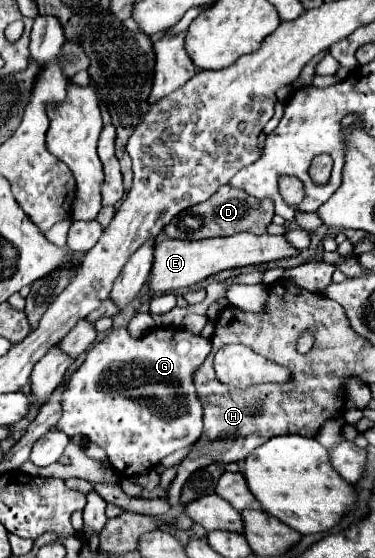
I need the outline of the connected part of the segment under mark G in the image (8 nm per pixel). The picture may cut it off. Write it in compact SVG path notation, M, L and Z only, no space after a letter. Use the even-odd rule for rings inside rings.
M156 327L140 339L130 337L126 329L114 329L100 343L94 343L92 349L88 349L84 363L70 375L68 389L62 395L64 413L54 427L60 427L60 431L64 431L70 437L76 433L86 435L90 441L106 449L108 461L118 473L126 477L138 475L158 465L160 459L164 459L166 455L178 449L192 447L198 441L202 433L202 405L192 385L192 373L196 371L196 367L200 367L208 353L208 339L192 335L184 329ZM128 399L142 399L144 411L128 411ZM154 405L168 405L168 409L174 411L162 413L160 409L154 409Z

